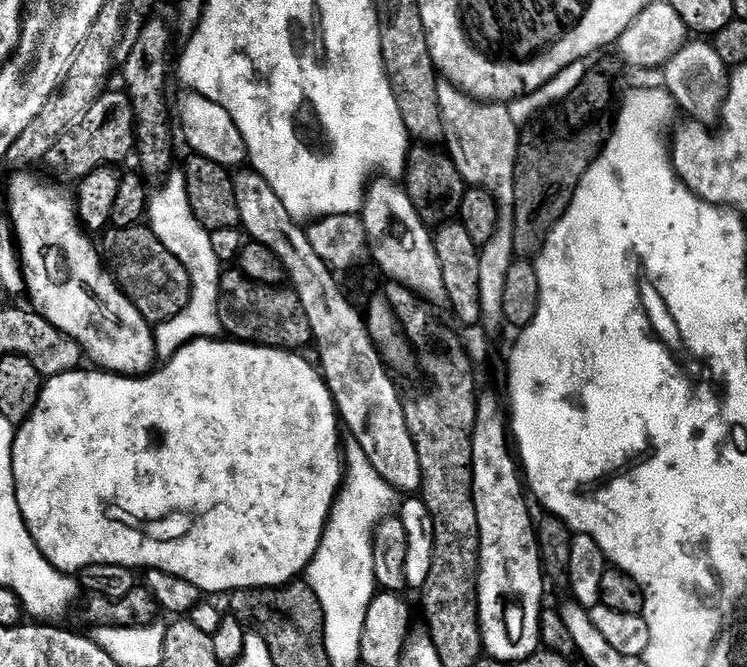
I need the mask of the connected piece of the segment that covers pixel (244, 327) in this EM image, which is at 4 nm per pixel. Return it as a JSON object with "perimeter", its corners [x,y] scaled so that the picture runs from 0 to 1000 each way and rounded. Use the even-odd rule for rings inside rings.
{"perimeter":[[[331,417],[323,421],[323,426],[301,424],[295,433],[297,492],[300,486],[301,495],[311,502],[307,505],[328,516],[345,516],[351,522],[382,525],[402,525],[406,516],[419,514],[415,483],[403,469],[399,448],[375,438],[380,435],[356,436],[355,427],[340,426]]]}

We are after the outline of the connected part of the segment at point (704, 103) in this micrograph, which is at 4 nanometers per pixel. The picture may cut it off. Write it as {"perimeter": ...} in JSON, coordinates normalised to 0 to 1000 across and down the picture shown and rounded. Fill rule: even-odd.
{"perimeter":[[[926,57],[917,66],[897,93],[886,103],[888,130],[905,151],[905,160],[938,186],[952,187],[963,181],[964,168],[969,162],[969,148],[975,145],[975,115],[977,102],[968,96],[954,67],[942,57]]]}

